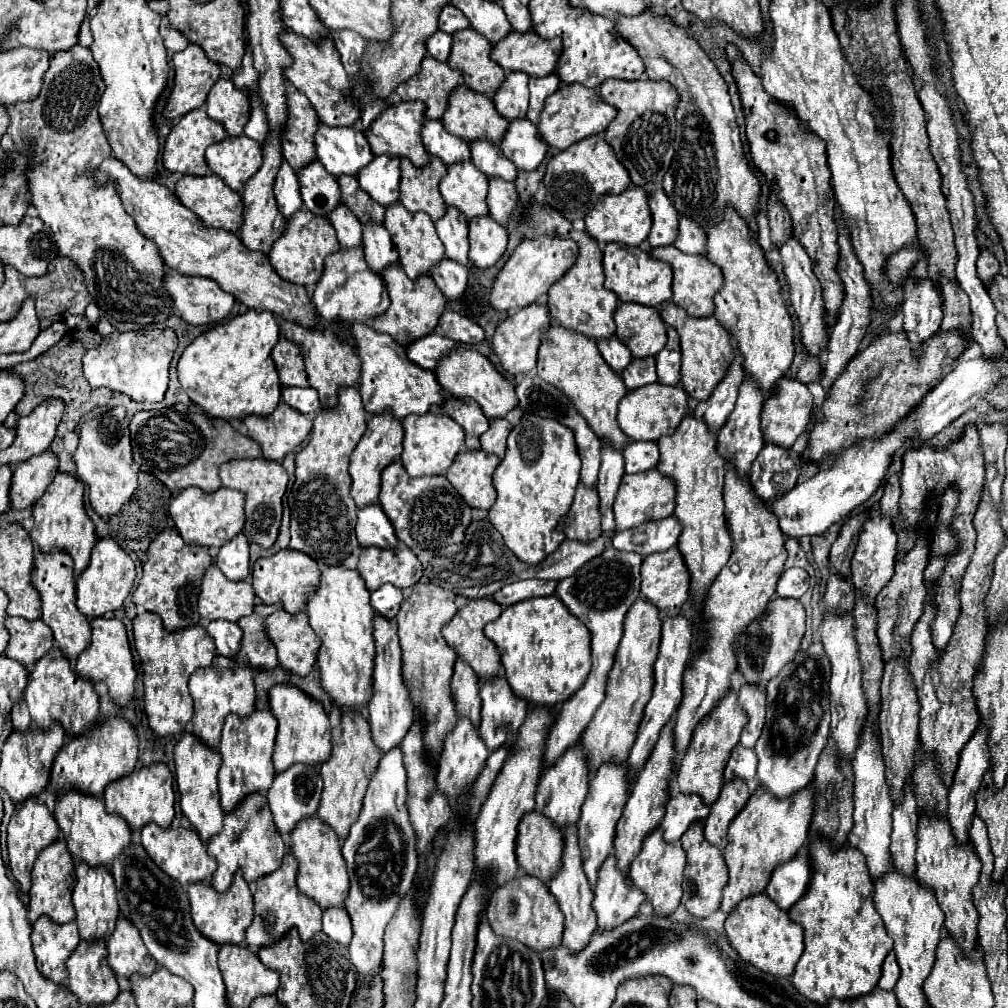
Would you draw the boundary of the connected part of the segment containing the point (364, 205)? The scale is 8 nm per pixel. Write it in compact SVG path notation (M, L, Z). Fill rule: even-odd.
M343 175L341 179L337 179L337 183L341 187L341 203L347 205L361 219L361 223L365 223L367 219L371 223L383 223L385 207L377 205L377 201L373 201L365 191L361 191L355 177Z

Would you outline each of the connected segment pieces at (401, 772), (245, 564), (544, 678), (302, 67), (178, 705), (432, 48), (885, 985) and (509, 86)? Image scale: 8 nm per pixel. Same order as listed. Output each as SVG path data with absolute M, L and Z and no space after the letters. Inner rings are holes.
M399 747L385 753L379 761L375 775L371 777L363 809L349 837L345 839L341 853L349 873L349 893L345 897L345 909L353 923L353 939L349 945L349 959L355 967L357 985L369 985L371 975L381 967L383 955L383 931L393 917L401 897L413 887L417 871L415 833L407 817L405 807L407 777Z
M245 533L235 535L229 543L219 549L215 559L217 567L225 573L231 581L241 581L249 575L249 541Z
M557 595L523 599L521 603L505 607L495 621L485 625L485 635L497 645L505 677L513 691L533 705L553 707L565 703L585 683L591 667L589 629L565 611Z
M283 31L279 35L279 41L293 59L291 67L285 67L285 79L309 99L311 107L317 111L319 121L329 127L343 127L343 125L351 127L361 117L361 111L351 103L345 103L341 95L341 91L349 87L349 77L341 65L333 41L323 39L321 43L309 43L309 39L301 39L301 35L293 35L293 31Z
M143 611L133 619L133 639L143 671L143 703L149 727L157 737L179 737L189 729L193 717L193 699L189 695L187 681L195 669L211 665L215 643L201 625L167 633L159 615L149 611Z
M435 31L435 35L431 35L425 43L427 53L439 61L447 61L449 53L451 53L451 35L443 33L443 31Z
M893 951L885 957L885 963L883 963L883 975L881 975L881 979L879 979L879 983L877 983L877 987L879 989L893 989L895 987L895 983L897 983L897 979L899 979L899 965L897 965L897 959L895 959L895 955L893 955Z
M513 71L505 77L505 83L495 91L493 103L495 109L505 117L505 119L517 119L525 117L527 105L529 105L529 87L527 87L529 77L521 71Z

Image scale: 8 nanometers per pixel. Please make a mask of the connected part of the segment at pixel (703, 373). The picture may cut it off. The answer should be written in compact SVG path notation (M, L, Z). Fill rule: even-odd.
M665 301L659 309L661 319L671 325L681 339L681 385L687 391L689 397L697 399L697 401L705 401L711 391L715 389L715 385L725 377L725 371L729 367L729 363L735 357L735 347L731 345L731 339L727 335L727 331L717 323L717 319L705 317L705 319L693 319L691 315L685 315L685 311L681 311L681 307L677 307L671 301Z

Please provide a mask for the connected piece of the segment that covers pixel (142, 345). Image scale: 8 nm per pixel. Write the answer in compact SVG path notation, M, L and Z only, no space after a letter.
M151 329L151 331L129 331L103 337L103 341L89 349L83 357L83 375L91 387L107 387L121 391L135 401L159 403L165 397L169 385L169 363L177 349L177 337L171 329Z

